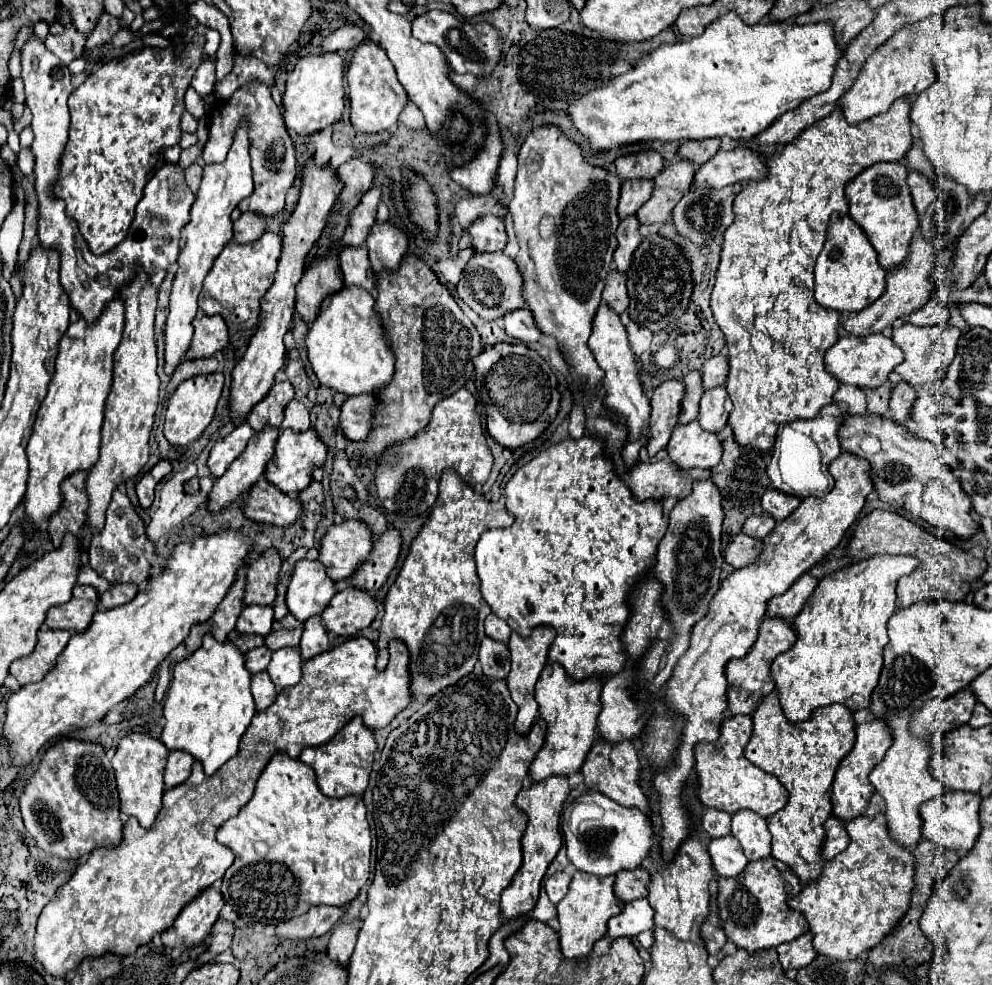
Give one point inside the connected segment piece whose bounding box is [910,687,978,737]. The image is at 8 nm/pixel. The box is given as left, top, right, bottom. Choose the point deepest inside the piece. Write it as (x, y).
(941, 715)

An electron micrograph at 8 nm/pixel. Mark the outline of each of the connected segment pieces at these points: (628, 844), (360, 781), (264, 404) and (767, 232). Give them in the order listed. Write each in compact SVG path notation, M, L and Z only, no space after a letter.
M592 791L582 795L588 803L596 803L604 809L602 819L582 821L578 827L578 835L568 829L568 823L562 823L562 833L568 849L568 859L578 871L586 871L598 877L616 875L622 869L636 869L640 863L648 857L648 851L652 847L652 825L650 819L636 807L624 807L610 797Z
M360 717L352 719L330 743L320 747L306 747L300 755L300 761L310 765L316 771L320 791L328 797L346 797L346 795L362 795L368 787L370 779L370 763L376 751L376 739L372 729L364 727Z
M276 381L272 391L260 401L248 415L246 423L254 431L262 431L264 427L280 427L284 421L284 407L294 399L294 387L290 381Z
M908 97L904 99L896 99L896 103L890 107L890 111L876 115L868 121L862 121L860 125L848 125L844 121L844 115L840 113L840 109L832 111L832 115L828 115L828 119L820 119L820 123L814 123L812 127L808 127L808 131L804 131L804 135L800 135L800 139L796 139L796 143L788 143L782 153L770 157L766 161L768 165L768 177L764 181L750 181L742 193L736 197L734 201L734 223L726 229L724 233L724 243L722 243L722 253L720 253L720 265L718 265L718 273L716 273L716 285L712 289L712 311L714 311L714 319L718 323L718 327L722 329L722 333L726 335L726 345L728 345L728 361L730 361L730 373L726 379L726 389L728 395L734 403L734 409L730 413L728 425L734 431L734 437L740 445L744 447L756 447L756 451L764 451L764 453L772 453L774 447L774 439L776 439L776 429L780 423L786 421L796 421L796 419L814 419L816 415L820 415L822 407L830 405L834 401L834 393L840 387L840 381L826 371L824 367L824 353L838 341L838 329L840 329L840 313L832 311L832 309L824 309L816 303L814 295L812 295L812 287L814 287L814 267L816 267L816 255L822 251L824 239L828 235L828 225L830 225L830 215L832 213L848 213L848 201L846 201L846 193L844 187L850 179L854 179L860 171L864 171L866 167L878 163L878 161L900 161L906 151L912 145L912 135L910 135L910 125L908 125L908 113L910 113L910 105L908 105Z

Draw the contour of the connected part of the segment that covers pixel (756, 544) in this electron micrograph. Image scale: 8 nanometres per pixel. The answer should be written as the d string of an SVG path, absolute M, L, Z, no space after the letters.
M738 533L726 549L726 563L740 569L744 565L754 563L760 557L762 549L764 549L764 543L760 539L752 539L744 533Z

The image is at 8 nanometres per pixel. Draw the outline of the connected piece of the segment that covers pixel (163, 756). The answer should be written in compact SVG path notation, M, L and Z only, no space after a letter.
M130 733L120 739L112 767L116 771L116 785L120 791L120 809L140 821L142 827L152 827L158 813L162 811L164 795L164 763L168 759L168 747L146 733Z

